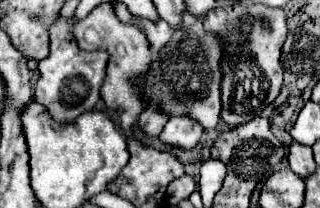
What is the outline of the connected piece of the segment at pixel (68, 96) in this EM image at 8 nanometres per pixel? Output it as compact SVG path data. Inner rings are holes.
M57 18L57 22L49 28L49 56L39 62L41 78L35 86L35 100L43 104L49 116L59 124L69 124L83 112L95 108L99 100L99 88L105 78L105 68L109 54L103 50L81 50L71 34L73 20L71 18Z

